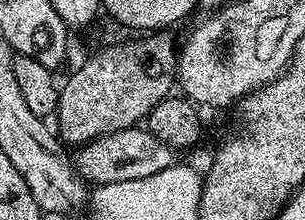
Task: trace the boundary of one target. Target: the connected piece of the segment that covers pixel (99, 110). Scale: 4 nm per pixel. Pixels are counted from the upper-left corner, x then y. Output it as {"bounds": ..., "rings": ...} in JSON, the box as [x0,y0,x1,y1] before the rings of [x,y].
{"bounds":[56,34,180,146],"rings":[[[150,34],[147,40],[134,40],[131,44],[114,44],[111,48],[102,48],[99,50],[95,56],[90,56],[70,77],[65,81],[64,79],[60,84],[60,91],[58,94],[58,111],[56,113],[56,132],[59,137],[67,145],[74,144],[73,146],[81,146],[87,144],[90,140],[95,140],[100,138],[104,134],[112,134],[116,130],[124,130],[125,128],[132,128],[141,125],[145,121],[146,115],[156,107],[156,105],[161,102],[164,97],[171,95],[172,89],[170,87],[175,87],[176,84],[176,73],[178,70],[178,53],[180,51],[179,45],[176,43],[174,45],[174,40],[170,34]]]}

